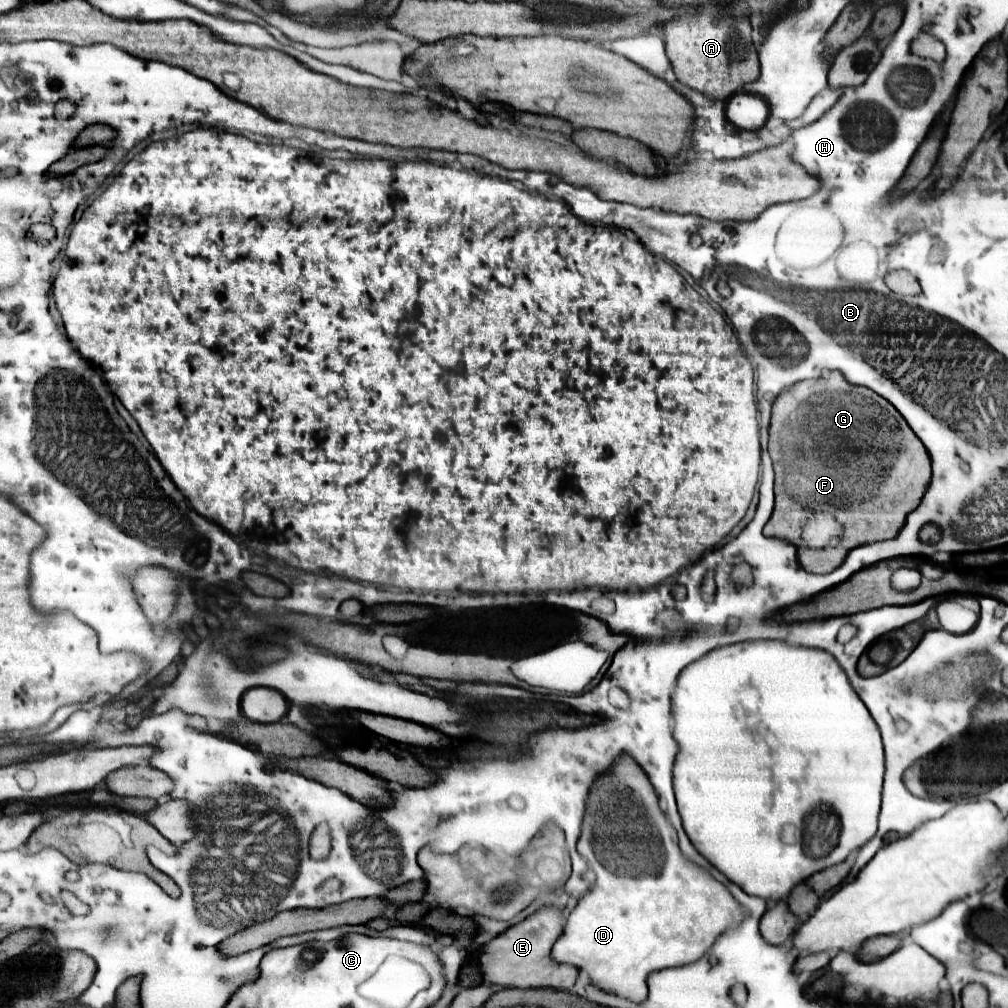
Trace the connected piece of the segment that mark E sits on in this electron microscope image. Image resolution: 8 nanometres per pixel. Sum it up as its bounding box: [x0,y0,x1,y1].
[479,907,577,991]

